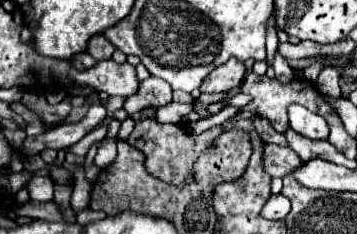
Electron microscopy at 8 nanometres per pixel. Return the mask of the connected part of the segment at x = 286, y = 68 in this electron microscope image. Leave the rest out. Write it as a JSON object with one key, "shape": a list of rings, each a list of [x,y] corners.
{"shape":[[[275,52],[273,68],[275,68],[275,76],[277,76],[277,80],[281,80],[281,82],[291,82],[291,80],[293,80],[293,70],[291,70],[289,62],[287,62],[279,52]]]}

